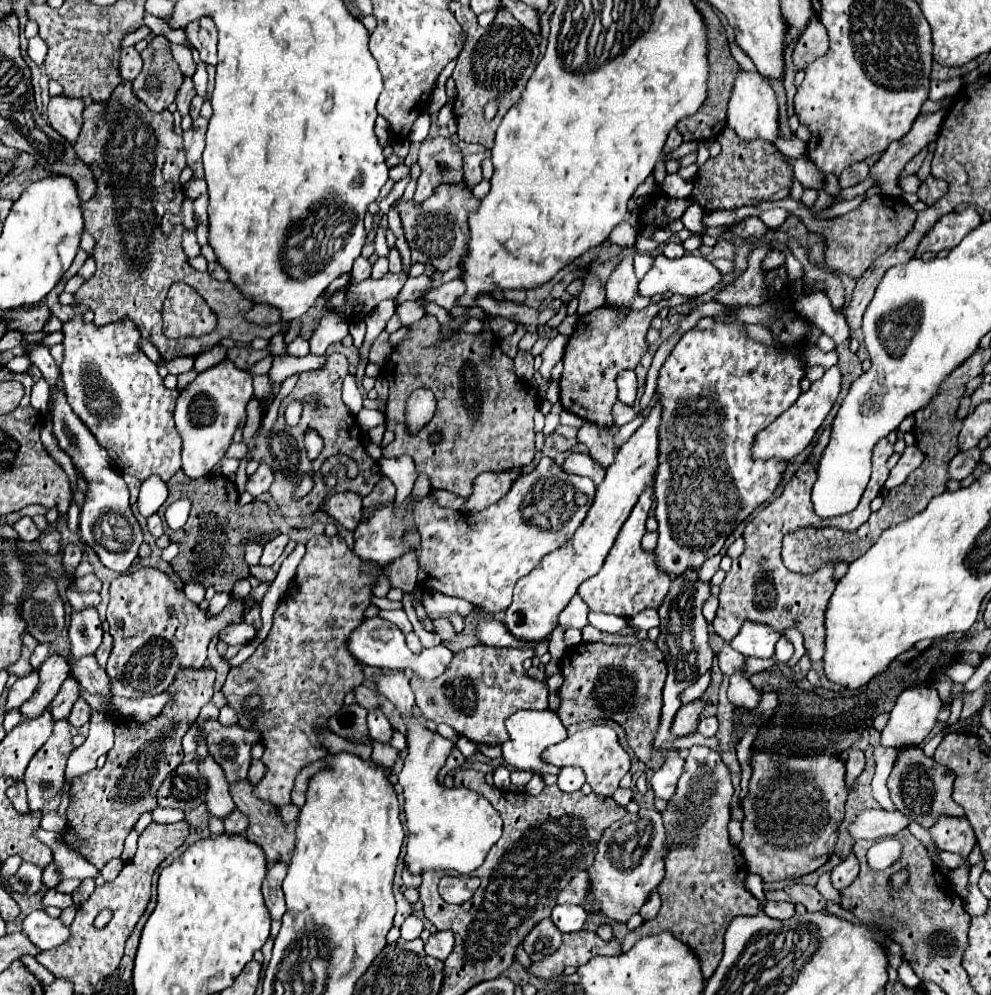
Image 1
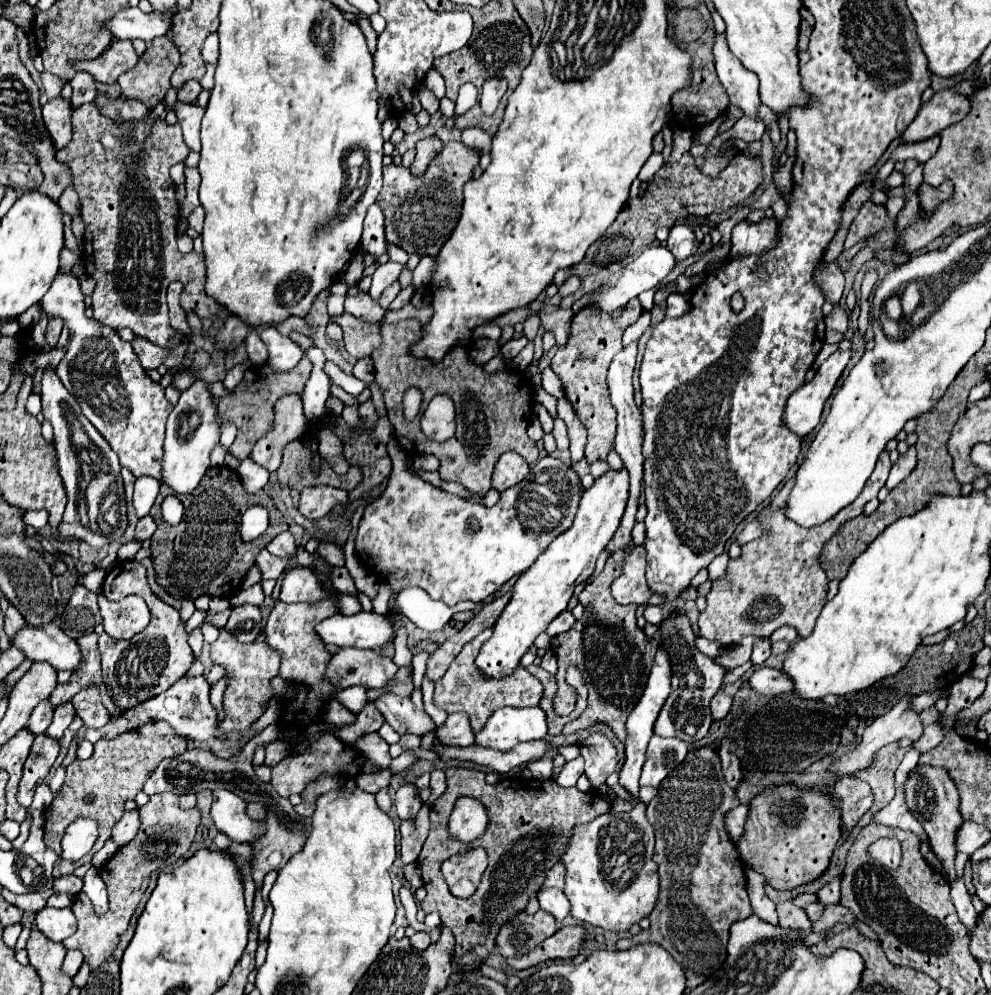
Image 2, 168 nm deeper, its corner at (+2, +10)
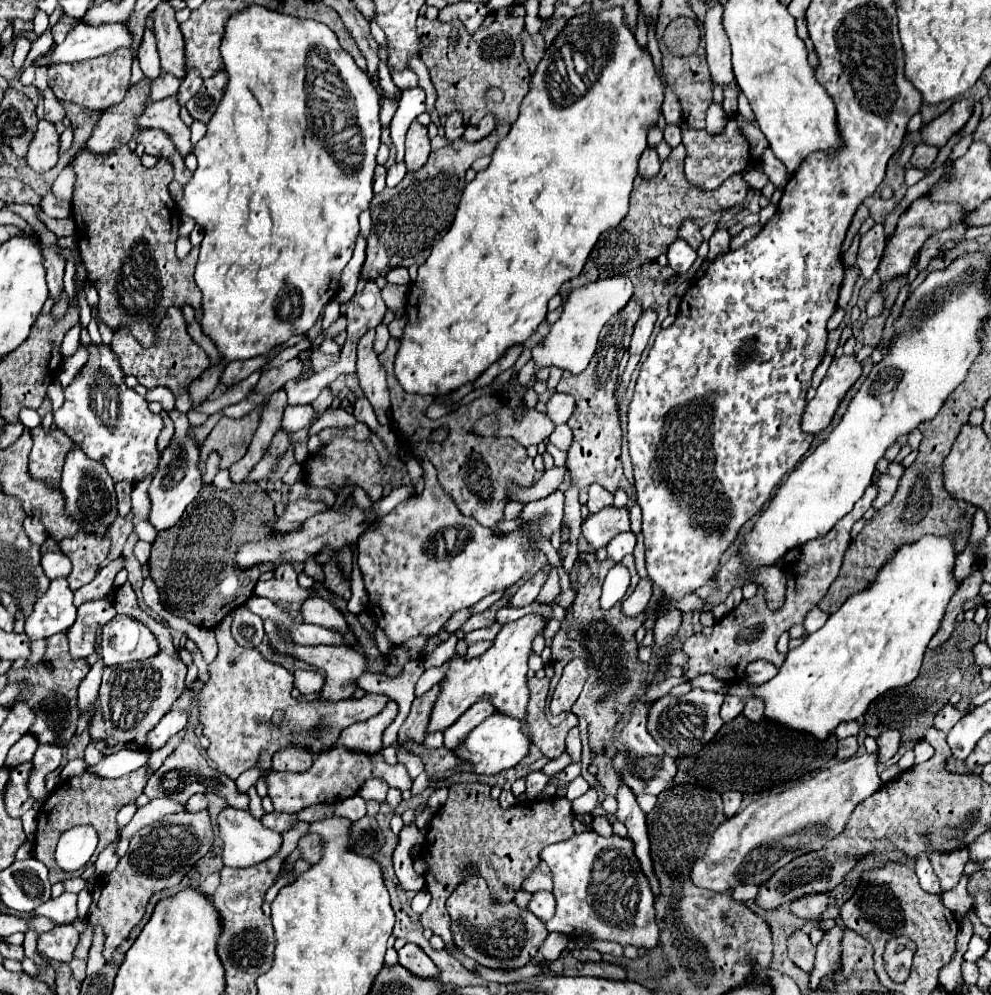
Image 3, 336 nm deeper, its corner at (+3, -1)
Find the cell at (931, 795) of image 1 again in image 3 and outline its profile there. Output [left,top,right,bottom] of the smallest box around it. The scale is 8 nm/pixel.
[929,849,969,891]

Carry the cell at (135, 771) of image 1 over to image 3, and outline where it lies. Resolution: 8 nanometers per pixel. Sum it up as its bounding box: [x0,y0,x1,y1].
[33,767,147,883]

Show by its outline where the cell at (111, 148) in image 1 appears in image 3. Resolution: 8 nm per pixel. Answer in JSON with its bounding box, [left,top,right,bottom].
[69,145,201,347]

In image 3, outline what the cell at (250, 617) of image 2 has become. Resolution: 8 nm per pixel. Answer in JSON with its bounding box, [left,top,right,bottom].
[231,605,265,647]

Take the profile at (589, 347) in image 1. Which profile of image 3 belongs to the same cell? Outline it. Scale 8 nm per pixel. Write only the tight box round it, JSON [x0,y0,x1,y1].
[557,297,641,541]

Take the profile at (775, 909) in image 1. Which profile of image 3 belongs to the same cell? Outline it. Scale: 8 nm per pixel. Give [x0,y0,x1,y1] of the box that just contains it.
[787,931,815,975]

